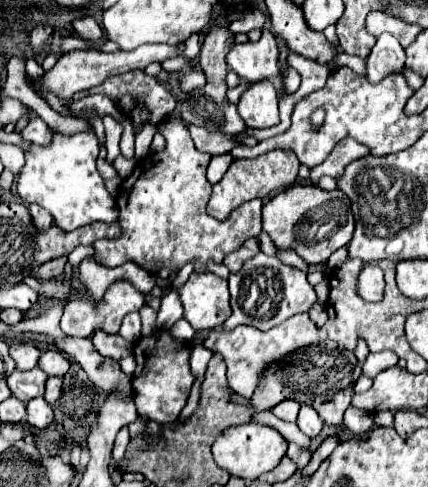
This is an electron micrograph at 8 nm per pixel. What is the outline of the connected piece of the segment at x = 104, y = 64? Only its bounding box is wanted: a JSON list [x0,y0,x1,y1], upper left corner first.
[42,44,184,100]

